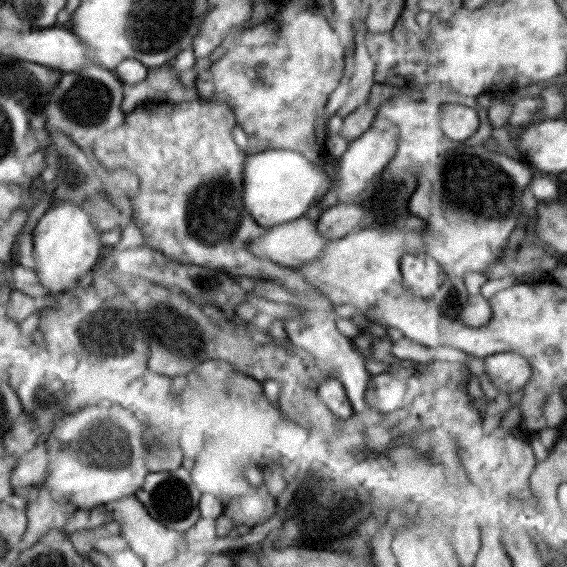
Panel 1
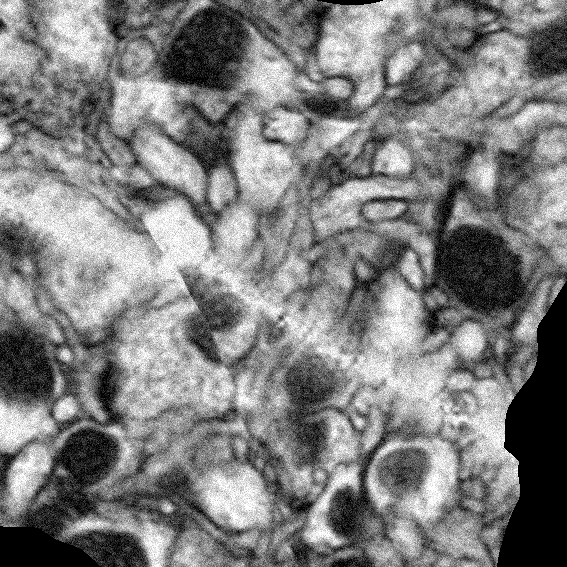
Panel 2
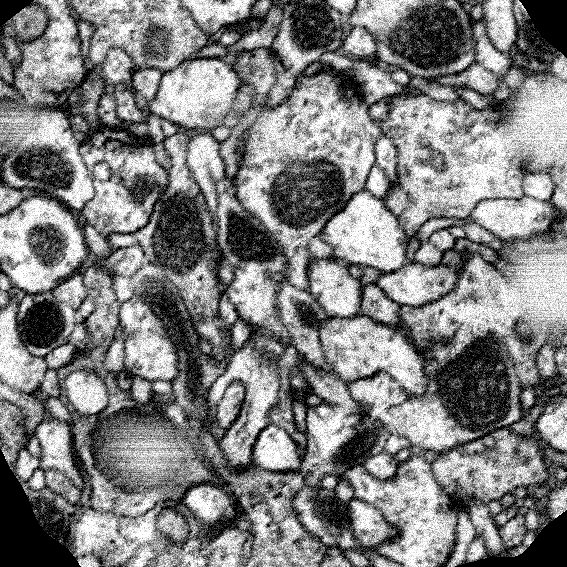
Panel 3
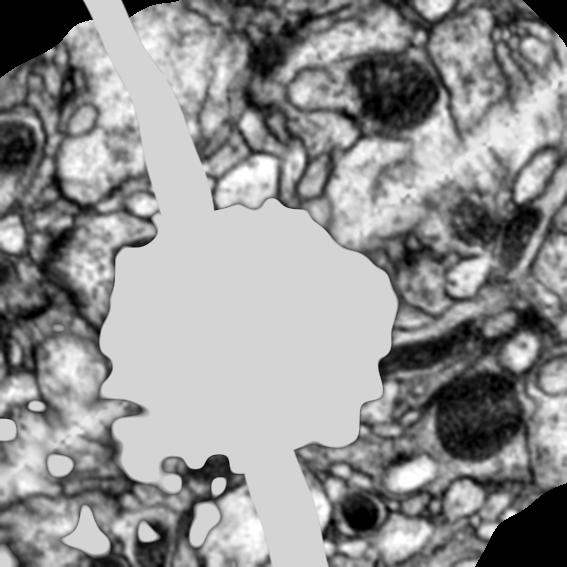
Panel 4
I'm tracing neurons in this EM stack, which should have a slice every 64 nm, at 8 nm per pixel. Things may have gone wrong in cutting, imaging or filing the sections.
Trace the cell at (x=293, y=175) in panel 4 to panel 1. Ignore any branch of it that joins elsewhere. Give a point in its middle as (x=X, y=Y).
(x=370, y=155)

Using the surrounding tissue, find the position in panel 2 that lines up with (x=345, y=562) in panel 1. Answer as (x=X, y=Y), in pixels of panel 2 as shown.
(x=540, y=272)

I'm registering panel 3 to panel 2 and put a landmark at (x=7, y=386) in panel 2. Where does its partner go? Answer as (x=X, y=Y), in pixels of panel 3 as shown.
(x=417, y=14)

